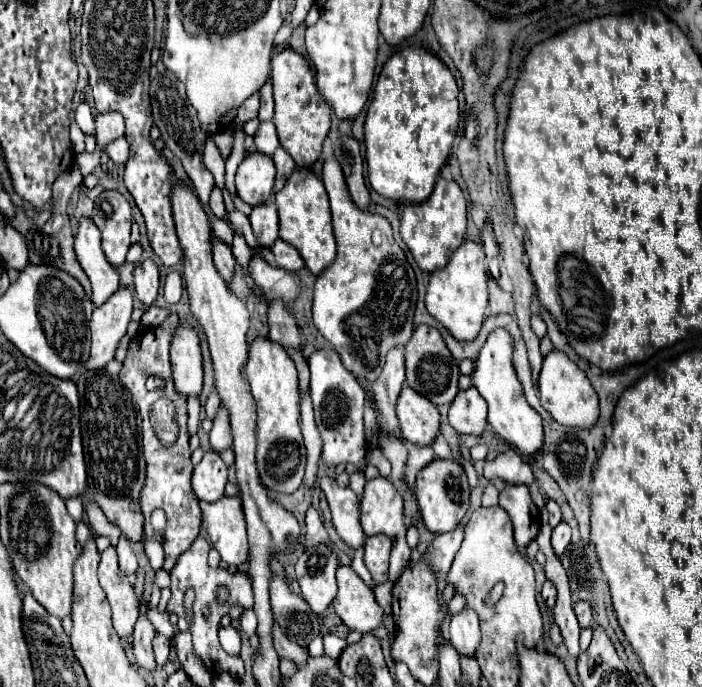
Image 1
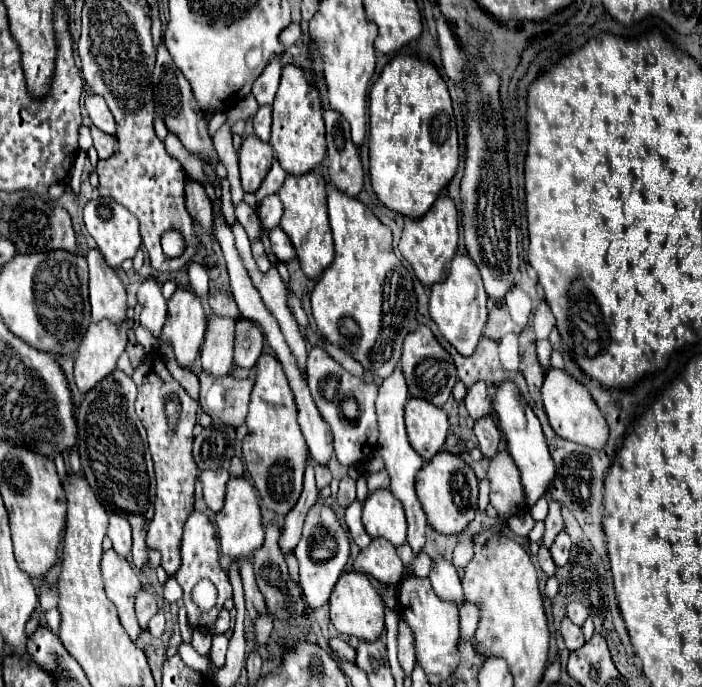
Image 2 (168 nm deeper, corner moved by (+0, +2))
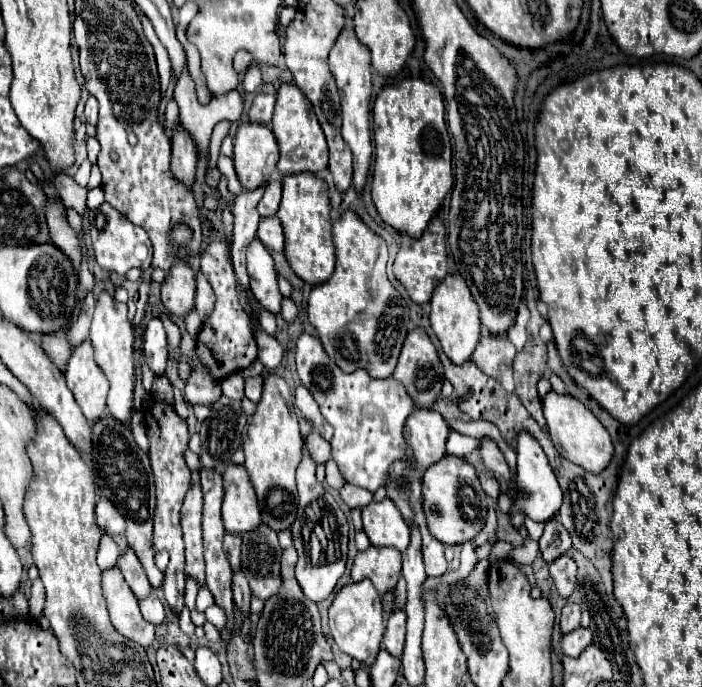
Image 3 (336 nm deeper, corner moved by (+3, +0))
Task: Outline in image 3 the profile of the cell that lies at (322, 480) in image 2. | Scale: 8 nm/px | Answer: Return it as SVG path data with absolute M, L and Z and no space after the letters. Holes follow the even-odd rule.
M311 429L311 433L309 433L305 443L307 443L309 455L315 461L315 465L325 465L331 459L331 445L329 445L329 441L325 441L315 429Z

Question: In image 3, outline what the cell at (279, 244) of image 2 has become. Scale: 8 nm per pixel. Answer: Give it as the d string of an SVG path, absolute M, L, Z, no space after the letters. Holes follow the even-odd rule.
M263 217L261 225L257 229L259 241L269 249L269 251L283 251L285 249L285 237L283 237L283 227L277 217Z

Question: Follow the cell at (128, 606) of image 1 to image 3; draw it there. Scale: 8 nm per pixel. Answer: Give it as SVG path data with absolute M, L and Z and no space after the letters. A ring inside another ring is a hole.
M117 565L101 573L101 587L109 607L113 627L129 641L141 647L149 647L153 643L155 627L151 627L143 619L139 603L133 597L133 591L129 589L129 585L125 585L125 579Z

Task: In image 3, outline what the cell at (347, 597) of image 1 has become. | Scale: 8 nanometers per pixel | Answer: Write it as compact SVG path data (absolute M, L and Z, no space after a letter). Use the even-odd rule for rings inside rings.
M369 579L359 583L347 583L341 587L329 607L329 629L341 651L351 655L357 661L371 665L377 657L383 639L383 609L381 597Z

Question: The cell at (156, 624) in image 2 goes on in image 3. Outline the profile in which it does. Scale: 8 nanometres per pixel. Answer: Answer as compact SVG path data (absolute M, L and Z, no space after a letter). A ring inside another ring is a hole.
M149 595L145 601L139 603L141 605L141 615L145 617L145 621L153 623L155 627L159 627L165 621L165 609L161 605L161 601L155 595Z

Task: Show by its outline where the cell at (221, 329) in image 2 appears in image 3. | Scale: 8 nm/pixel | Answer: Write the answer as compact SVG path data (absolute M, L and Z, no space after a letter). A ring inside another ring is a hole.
M199 273L199 275L197 275L197 299L195 299L195 311L199 313L201 321L207 321L207 319L211 317L213 307L215 307L213 289L211 289L211 285L207 283L205 275Z

